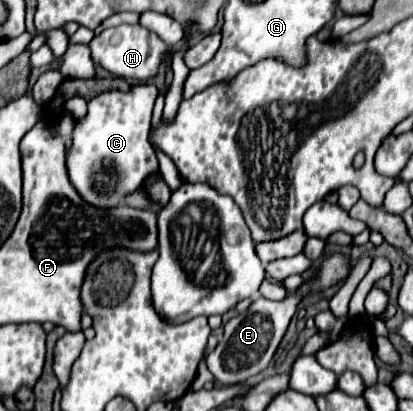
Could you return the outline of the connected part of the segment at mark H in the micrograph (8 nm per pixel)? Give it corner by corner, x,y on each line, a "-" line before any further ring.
119,25
105,29
99,37
93,37
89,49
93,61
99,63
109,73
127,81
147,81
157,73
161,57
167,51
167,45
155,33
143,29
141,25

